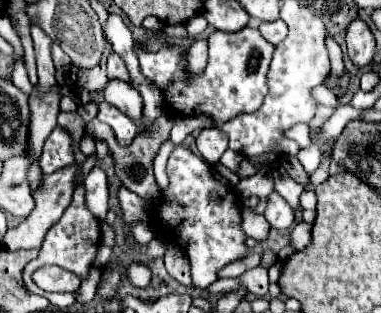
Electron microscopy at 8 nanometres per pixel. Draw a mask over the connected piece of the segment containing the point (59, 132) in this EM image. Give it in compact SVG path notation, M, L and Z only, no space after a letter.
M59 126L45 140L41 160L39 160L41 170L43 170L43 174L53 174L55 170L65 168L73 162L75 162L75 158L73 158L73 148L71 148L71 136L67 130L63 130Z

